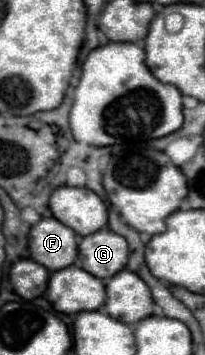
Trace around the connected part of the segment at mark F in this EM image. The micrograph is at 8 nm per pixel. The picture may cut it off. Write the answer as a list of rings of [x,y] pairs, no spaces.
[[[41,218],[31,226],[29,252],[49,272],[67,268],[77,258],[77,234],[55,218]]]

